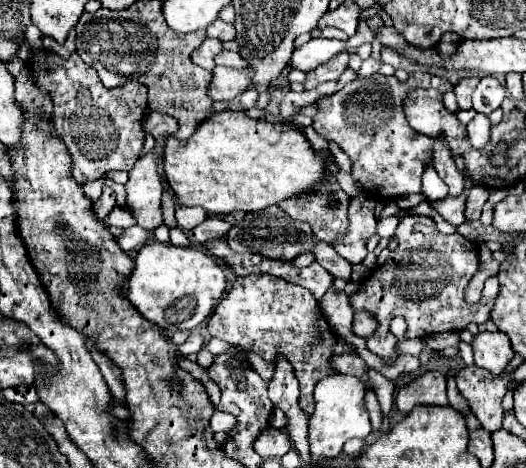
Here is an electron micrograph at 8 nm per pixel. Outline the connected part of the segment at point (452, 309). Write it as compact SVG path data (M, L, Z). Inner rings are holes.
M407 214L399 220L395 238L399 242L399 248L393 250L387 262L379 270L373 270L361 284L361 290L351 296L353 310L369 310L377 316L377 336L367 340L367 348L387 364L397 360L395 336L389 330L389 324L395 316L403 316L407 322L405 338L417 338L433 332L465 330L471 322L487 322L487 318L483 318L483 312L481 318L477 318L477 306L465 300L465 288L479 266L477 244L473 246L473 242L463 238L461 234L441 236L437 234L431 218L415 214Z

